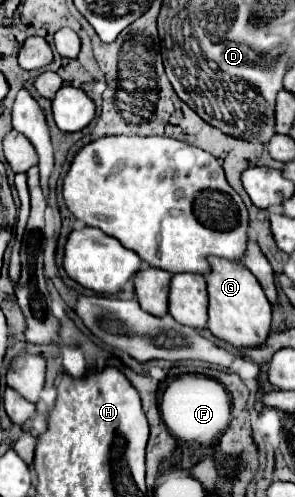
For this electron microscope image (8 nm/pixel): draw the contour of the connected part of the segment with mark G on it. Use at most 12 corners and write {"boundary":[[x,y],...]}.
{"boundary":[[209,258],[213,336],[265,346],[273,306],[245,266]]}

